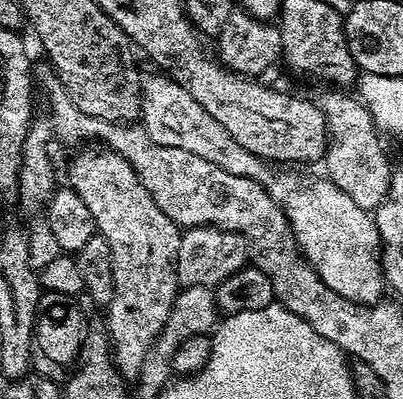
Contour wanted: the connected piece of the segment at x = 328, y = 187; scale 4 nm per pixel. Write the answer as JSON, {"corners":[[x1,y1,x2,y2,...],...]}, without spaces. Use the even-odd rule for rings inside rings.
{"corners":[[156,73,144,80,141,85,141,125,148,133,153,143,163,145,165,148,183,149,184,152,195,153,197,157,211,162,224,172,235,176,246,175,265,188,266,193,285,210,285,216,289,218,289,224,293,235,297,239,297,245,301,248,301,254,306,261,319,273,319,277,328,287,335,289,339,297,347,297,347,301,356,303,376,303,382,298,383,276,381,274,381,238,377,232,377,224,374,216,364,211,359,205,351,201,342,189,332,183,328,177,321,179,300,179,297,175,288,175,288,170,272,171,270,164,258,155,253,155,243,148,223,125,219,123,211,113,207,113,191,93,187,93,184,85,176,79,170,79,164,73]]}

